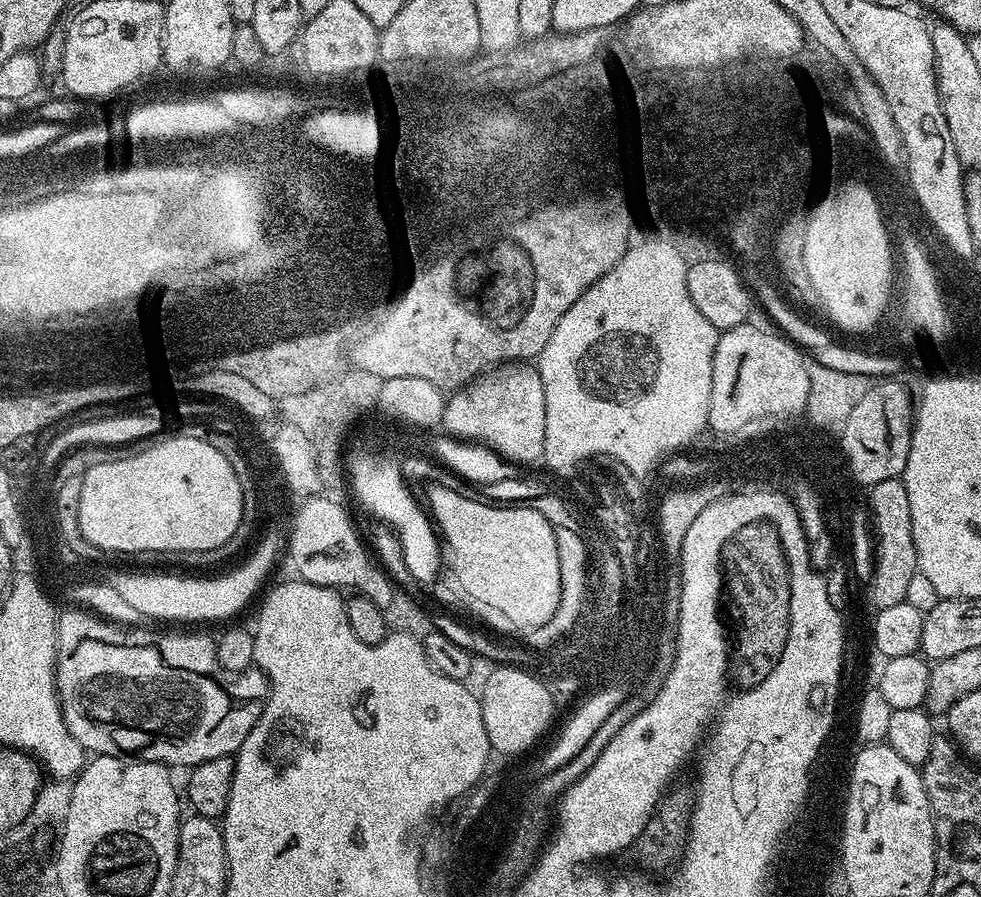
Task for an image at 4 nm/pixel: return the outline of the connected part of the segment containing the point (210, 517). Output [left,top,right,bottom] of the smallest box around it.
[78,434,243,554]

